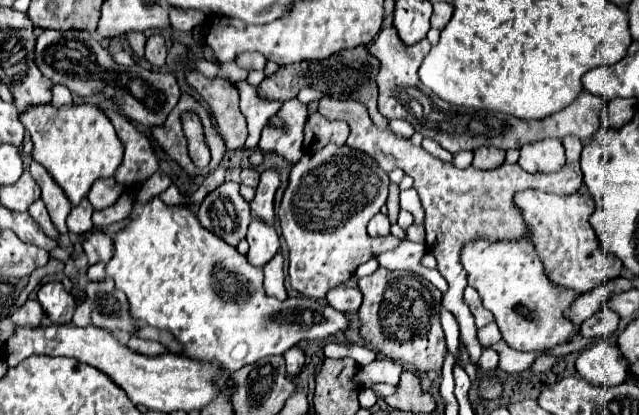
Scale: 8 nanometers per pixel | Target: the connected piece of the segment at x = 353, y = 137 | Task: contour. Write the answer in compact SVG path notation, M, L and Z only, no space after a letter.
M322 97L318 101L318 113L322 113L326 119L338 119L346 121L350 125L350 137L348 137L348 147L364 151L372 159L376 159L378 167L390 173L393 169L404 169L406 175L414 179L414 187L422 199L422 205L426 207L426 247L428 251L436 257L438 261L438 271L442 277L448 281L450 289L444 293L442 305L458 319L460 325L460 341L466 345L468 357L474 365L478 365L478 359L482 355L482 345L476 337L476 325L474 325L474 315L462 301L462 293L466 287L466 269L462 267L460 253L468 241L476 239L510 239L510 241L520 241L526 239L530 241L532 229L526 225L522 211L514 205L516 193L524 189L540 189L546 193L558 193L558 195L572 195L580 191L582 187L582 177L574 173L570 167L564 167L558 173L526 173L520 169L518 163L510 165L504 163L502 167L482 171L476 167L468 169L456 169L452 163L444 163L436 157L432 157L428 151L422 147L412 145L408 139L396 137L388 129L378 129L366 107L358 101L338 101L330 97Z

